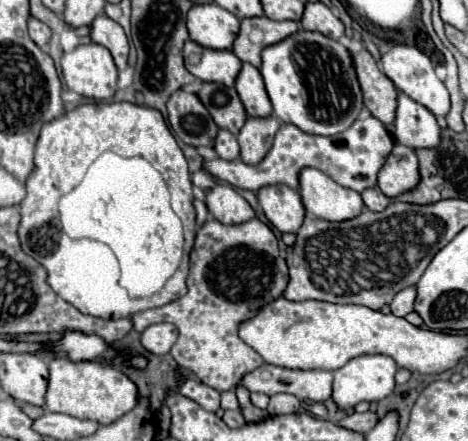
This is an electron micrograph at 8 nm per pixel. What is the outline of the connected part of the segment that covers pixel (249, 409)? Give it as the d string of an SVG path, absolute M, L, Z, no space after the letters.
M239 387L237 391L237 399L239 399L239 405L241 405L241 413L245 417L247 423L259 423L259 421L265 421L267 419L267 411L265 409L257 409L251 399L249 399L249 391Z

